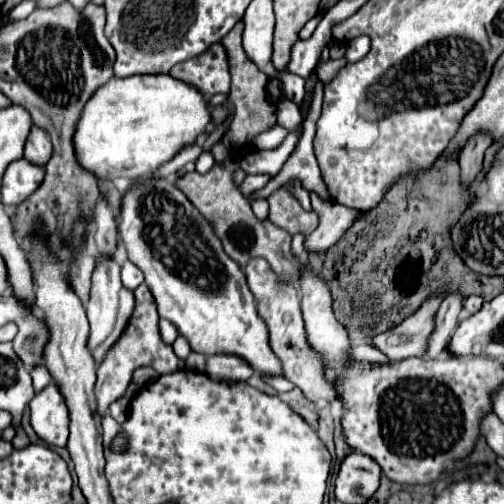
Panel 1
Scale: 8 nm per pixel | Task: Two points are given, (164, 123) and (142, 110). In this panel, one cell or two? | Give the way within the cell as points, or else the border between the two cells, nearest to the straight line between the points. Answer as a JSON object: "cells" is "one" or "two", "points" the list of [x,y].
{"cells":"one","points":[[155,111]]}

